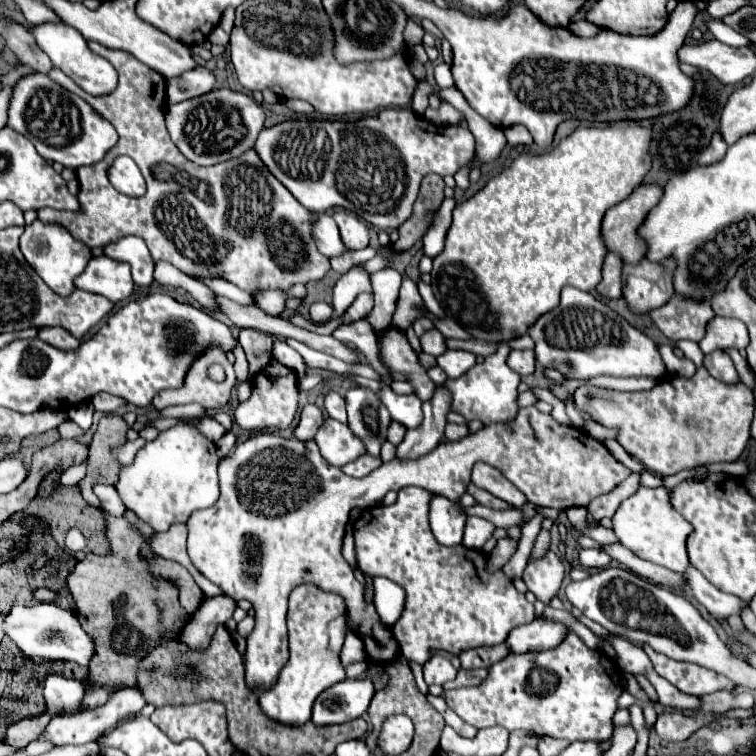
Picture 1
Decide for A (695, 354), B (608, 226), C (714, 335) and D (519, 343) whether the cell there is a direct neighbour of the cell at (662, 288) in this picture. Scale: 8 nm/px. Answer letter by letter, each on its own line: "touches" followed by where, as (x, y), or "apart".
A: apart
B: touches (634, 264)
C: apart
D: apart

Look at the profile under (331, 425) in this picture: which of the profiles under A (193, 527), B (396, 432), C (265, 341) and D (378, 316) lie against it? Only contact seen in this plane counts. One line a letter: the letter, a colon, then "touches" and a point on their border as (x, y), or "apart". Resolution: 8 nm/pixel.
A: touches (323, 456)
B: apart
C: apart
D: apart

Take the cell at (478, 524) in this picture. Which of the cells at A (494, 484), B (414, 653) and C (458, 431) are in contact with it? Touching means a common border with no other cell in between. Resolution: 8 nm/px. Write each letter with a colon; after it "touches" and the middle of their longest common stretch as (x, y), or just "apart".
A: apart
B: touches (470, 548)
C: apart

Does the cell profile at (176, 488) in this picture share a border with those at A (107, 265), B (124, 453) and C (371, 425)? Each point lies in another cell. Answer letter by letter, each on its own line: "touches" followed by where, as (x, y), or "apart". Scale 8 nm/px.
A: apart
B: touches (134, 455)
C: apart

